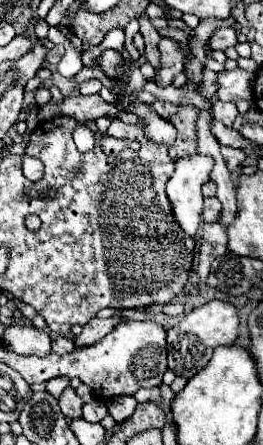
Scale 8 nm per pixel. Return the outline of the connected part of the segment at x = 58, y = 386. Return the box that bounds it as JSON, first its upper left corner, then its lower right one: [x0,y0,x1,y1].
[46,377,70,399]

